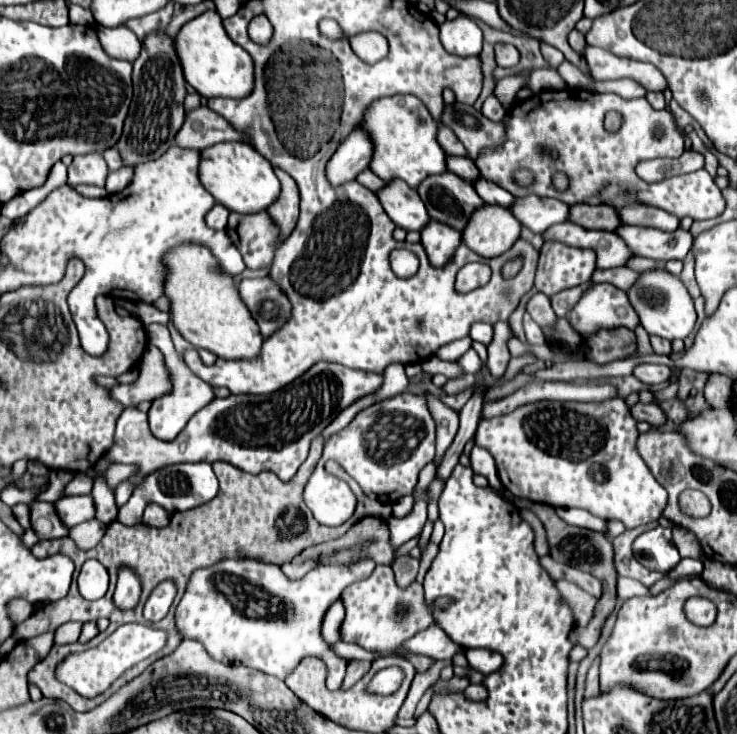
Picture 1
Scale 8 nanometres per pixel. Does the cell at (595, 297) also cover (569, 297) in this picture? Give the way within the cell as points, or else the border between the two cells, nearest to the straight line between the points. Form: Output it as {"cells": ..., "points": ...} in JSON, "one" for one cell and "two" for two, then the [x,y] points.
{"cells":"two","points":[[568,318],[569,311],[580,301],[581,295],[583,295],[583,293],[586,290],[589,290],[592,287],[592,284]]}

